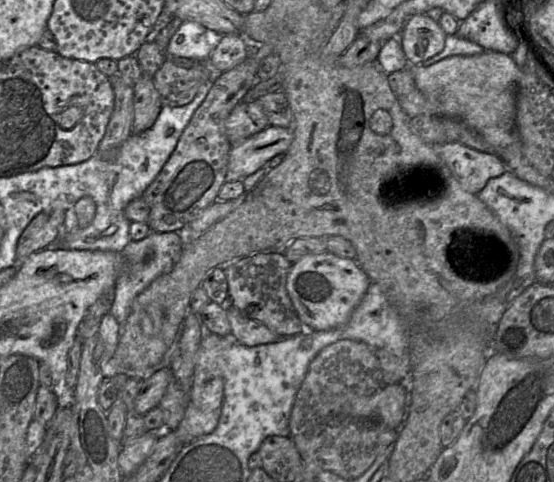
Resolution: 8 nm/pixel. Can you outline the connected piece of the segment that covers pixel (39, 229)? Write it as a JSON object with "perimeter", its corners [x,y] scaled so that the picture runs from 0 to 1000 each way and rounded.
{"perimeter":[[[103,434],[70,442],[34,492],[29,512],[31,550],[56,527],[97,506],[119,461],[119,436]]]}

